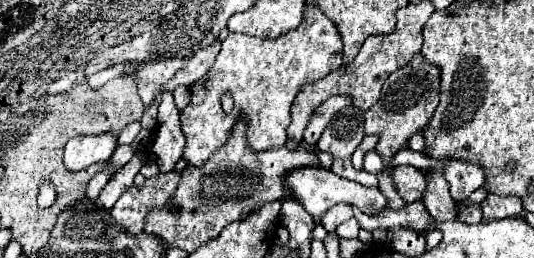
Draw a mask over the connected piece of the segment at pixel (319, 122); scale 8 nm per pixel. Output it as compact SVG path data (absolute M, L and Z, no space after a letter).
M338 95L338 97L330 97L326 103L322 103L322 107L318 107L318 113L314 113L314 119L310 121L310 127L306 127L306 145L314 145L322 131L328 127L328 123L334 119L334 115L352 105L352 97L350 95Z

